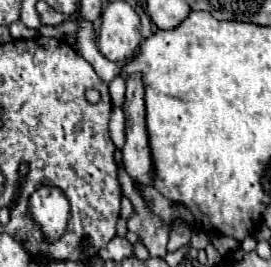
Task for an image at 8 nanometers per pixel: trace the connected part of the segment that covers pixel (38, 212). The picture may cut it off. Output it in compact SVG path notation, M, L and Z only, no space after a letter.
M42 185L29 199L29 215L42 228L47 239L55 241L65 231L69 217L69 203L57 187Z

